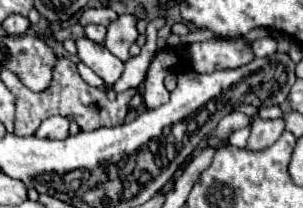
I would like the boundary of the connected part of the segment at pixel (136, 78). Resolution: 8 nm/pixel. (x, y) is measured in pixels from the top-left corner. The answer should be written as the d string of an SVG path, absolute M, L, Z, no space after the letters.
M155 19L147 23L147 31L145 31L145 45L141 47L141 53L137 57L129 57L129 67L125 69L123 77L113 85L115 93L123 93L131 87L139 87L155 53L157 53L157 29L163 25L165 19Z

